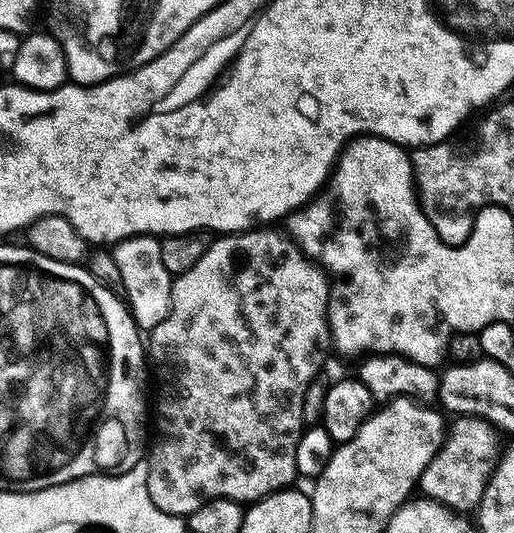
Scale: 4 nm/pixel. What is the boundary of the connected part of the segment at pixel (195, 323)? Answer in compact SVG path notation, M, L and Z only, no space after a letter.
M248 230L246 232L237 232L234 234L223 234L218 238L212 239L211 245L205 250L205 254L201 254L201 258L197 258L197 262L193 262L193 266L189 266L189 270L185 270L181 275L174 277L171 281L171 305L169 306L169 314L165 314L165 322L161 322L149 333L149 364L153 369L153 384L159 389L153 392L153 439L149 444L149 451L146 453L147 462L147 489L149 490L149 498L153 498L153 506L157 506L157 510L165 510L165 514L173 514L174 516L188 517L193 510L197 510L197 506L201 506L210 500L217 498L229 498L240 502L254 502L260 500L261 497L267 496L271 492L282 492L290 489L294 480L297 480L297 442L301 438L305 427L303 422L303 399L305 398L305 390L309 390L309 386L320 375L319 371L323 368L323 363L327 360L327 351L332 351L331 327L327 321L327 303L331 297L331 286L329 277L322 267L312 257L306 256L298 244L291 239L290 236L279 232L267 232L271 230Z

